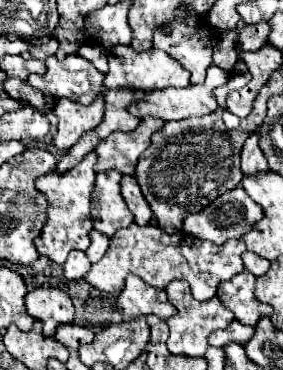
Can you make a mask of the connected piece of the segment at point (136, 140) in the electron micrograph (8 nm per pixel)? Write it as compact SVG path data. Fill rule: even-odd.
M145 117L139 123L139 127L131 133L121 133L121 131L111 133L105 141L101 141L95 147L95 153L97 153L95 173L117 169L121 173L133 175L139 155L147 149L155 129L161 129L161 127L163 127L163 121L155 117Z

